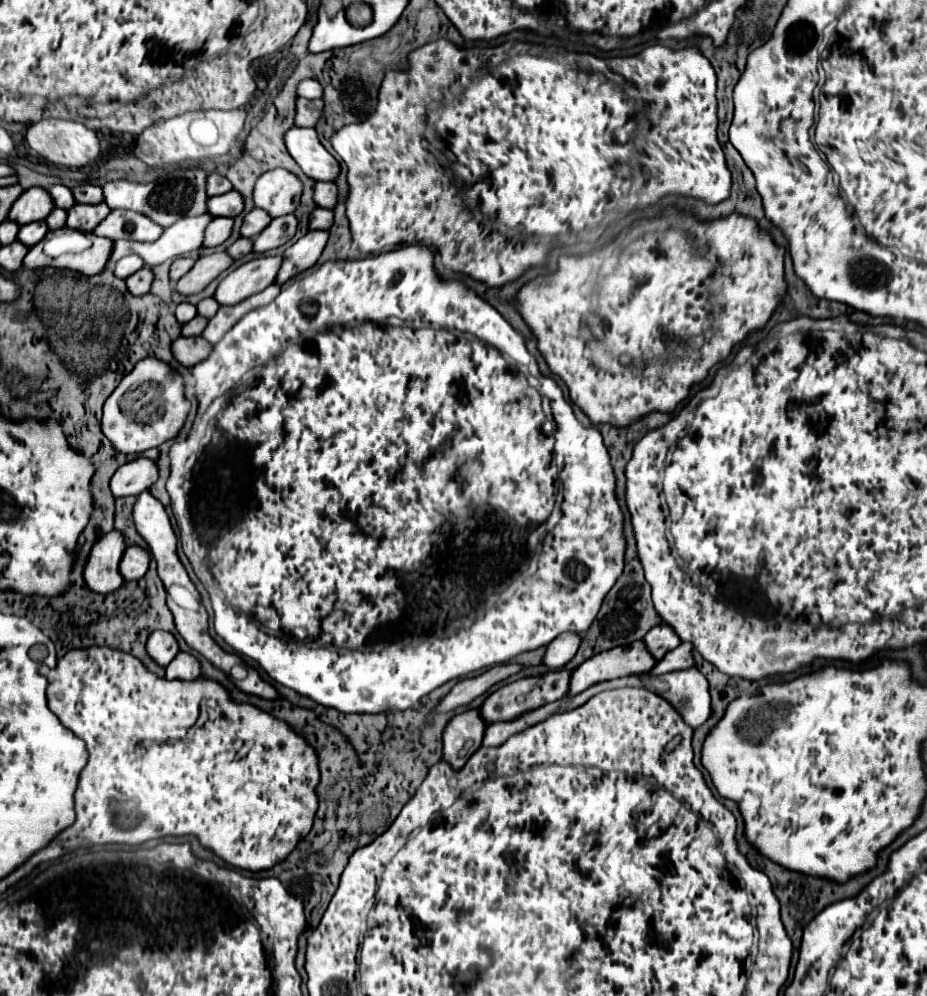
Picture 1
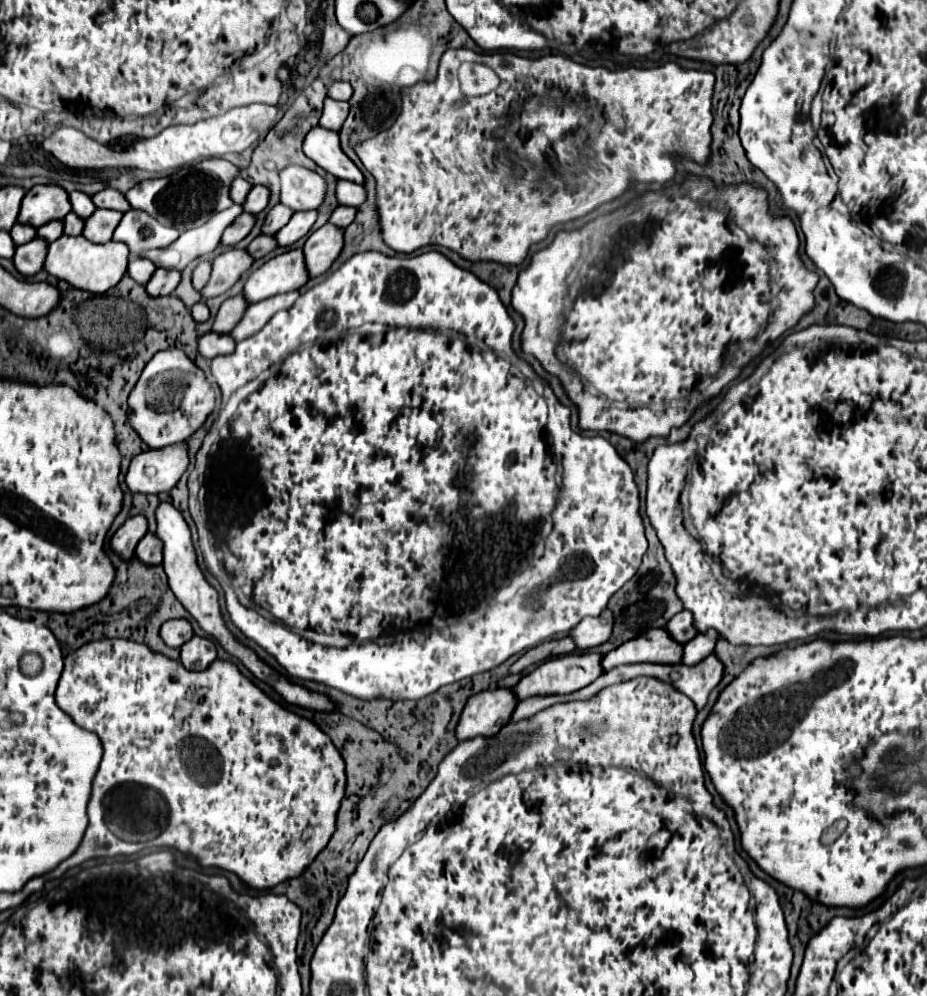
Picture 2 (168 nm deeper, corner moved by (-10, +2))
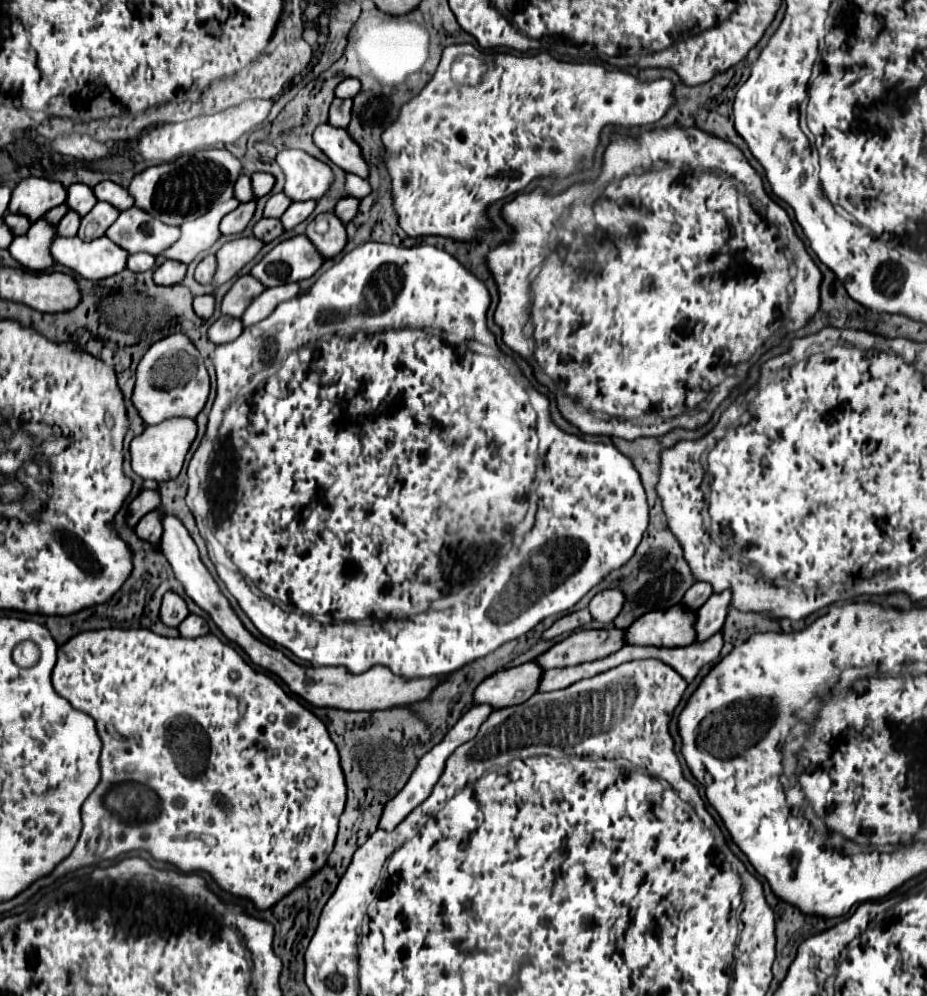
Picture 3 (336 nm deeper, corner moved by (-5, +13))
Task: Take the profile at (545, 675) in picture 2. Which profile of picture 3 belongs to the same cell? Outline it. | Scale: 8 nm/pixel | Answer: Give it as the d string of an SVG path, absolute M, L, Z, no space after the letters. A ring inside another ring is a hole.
M578 630L554 644L536 662L544 668L564 668L604 658L626 644L626 630Z

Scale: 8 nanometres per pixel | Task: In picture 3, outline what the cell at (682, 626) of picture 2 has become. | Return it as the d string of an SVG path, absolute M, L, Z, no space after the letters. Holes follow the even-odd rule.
M694 582L694 586L684 594L682 604L690 610L698 610L712 596L712 586L708 582Z

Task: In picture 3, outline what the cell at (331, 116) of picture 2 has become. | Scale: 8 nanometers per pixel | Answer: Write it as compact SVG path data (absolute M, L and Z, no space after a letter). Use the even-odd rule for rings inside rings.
M336 98L330 106L330 120L328 124L336 128L346 128L350 124L350 112L352 112L352 100L340 100Z

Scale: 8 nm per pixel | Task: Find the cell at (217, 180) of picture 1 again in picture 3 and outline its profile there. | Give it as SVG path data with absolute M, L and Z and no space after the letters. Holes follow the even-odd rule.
M242 174L236 184L234 184L234 198L240 202L250 202L254 200L254 192L252 192L252 184L250 178L246 174Z

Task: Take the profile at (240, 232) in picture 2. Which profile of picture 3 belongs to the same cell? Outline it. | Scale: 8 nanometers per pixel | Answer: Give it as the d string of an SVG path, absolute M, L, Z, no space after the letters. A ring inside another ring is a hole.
M246 202L246 204L240 204L236 210L232 210L230 214L226 214L220 222L220 232L222 234L240 234L248 222L252 220L254 216L254 208L256 208L256 202Z

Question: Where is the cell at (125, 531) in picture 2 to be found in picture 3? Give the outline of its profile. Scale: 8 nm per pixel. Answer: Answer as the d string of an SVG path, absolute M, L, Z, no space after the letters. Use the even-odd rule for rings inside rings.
M142 490L140 496L130 504L128 524L136 526L144 514L156 510L158 506L160 506L160 492L158 490Z

